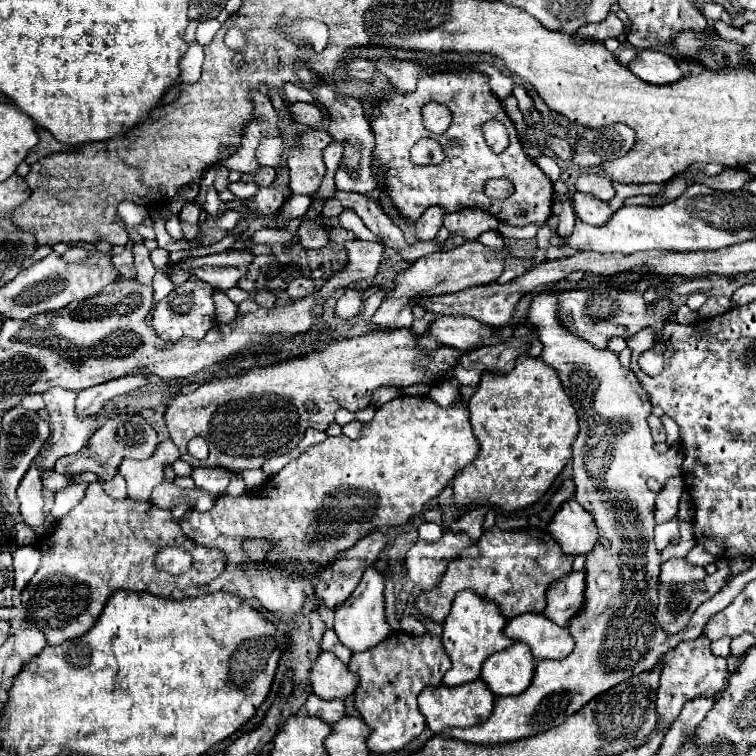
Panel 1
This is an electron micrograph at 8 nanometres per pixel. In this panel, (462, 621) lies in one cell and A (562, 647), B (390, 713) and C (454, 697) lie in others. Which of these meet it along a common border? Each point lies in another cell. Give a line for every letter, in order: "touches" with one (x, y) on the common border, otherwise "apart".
A: touches (506, 635)
B: touches (448, 657)
C: touches (460, 684)

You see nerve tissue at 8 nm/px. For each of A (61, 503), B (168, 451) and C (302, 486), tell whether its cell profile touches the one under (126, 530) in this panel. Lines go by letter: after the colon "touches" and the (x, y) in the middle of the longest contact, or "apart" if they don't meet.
A: touches (76, 504)
B: touches (137, 499)
C: touches (199, 544)

